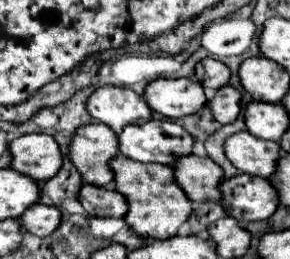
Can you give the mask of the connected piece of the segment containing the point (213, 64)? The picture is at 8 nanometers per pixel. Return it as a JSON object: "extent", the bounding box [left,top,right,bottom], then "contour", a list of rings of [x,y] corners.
{"extent":[196,59,230,89],"contour":[[[202,59],[196,65],[196,79],[208,89],[220,89],[230,81],[230,69],[218,59]]]}

